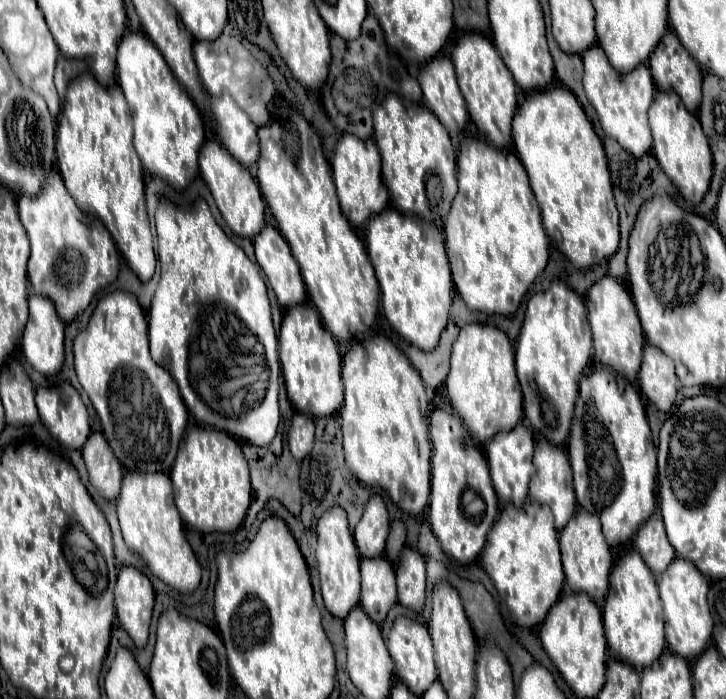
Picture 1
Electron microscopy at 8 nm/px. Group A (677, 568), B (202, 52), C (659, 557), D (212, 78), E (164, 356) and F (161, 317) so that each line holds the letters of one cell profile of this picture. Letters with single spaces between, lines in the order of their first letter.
A
B D
C
E F

